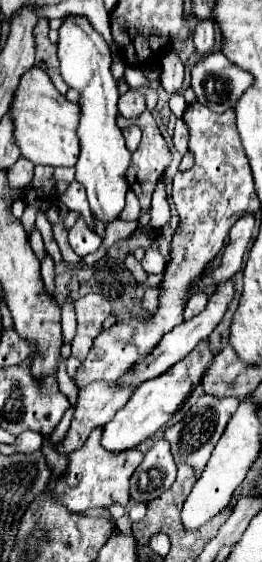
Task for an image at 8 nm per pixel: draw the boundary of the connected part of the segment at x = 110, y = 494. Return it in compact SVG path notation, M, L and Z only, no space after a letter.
M96 428L86 440L86 444L68 456L66 470L58 478L52 478L48 482L52 498L60 502L72 514L82 514L90 508L110 508L116 502L126 506L130 500L128 480L132 472L138 468L138 464L142 462L144 454L138 452L136 448L120 452L120 454L110 454L108 450L102 448L100 436L102 436L102 428Z

